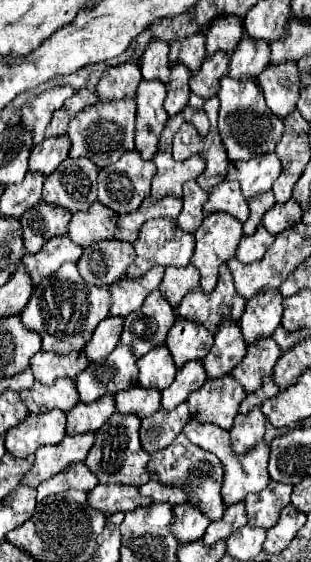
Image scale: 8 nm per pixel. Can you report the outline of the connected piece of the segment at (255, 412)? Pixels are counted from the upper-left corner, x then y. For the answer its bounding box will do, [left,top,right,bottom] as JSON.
[230,409,266,455]

